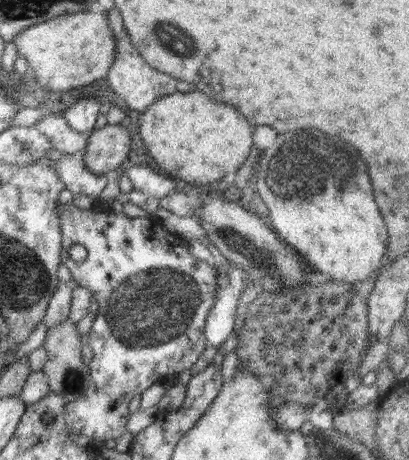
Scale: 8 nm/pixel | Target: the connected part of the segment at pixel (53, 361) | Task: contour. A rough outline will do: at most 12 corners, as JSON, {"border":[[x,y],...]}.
{"border":[[67,319],[50,328],[42,372],[67,403],[90,381],[83,343]]}

